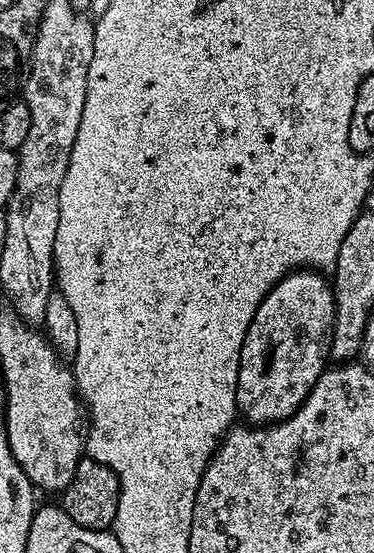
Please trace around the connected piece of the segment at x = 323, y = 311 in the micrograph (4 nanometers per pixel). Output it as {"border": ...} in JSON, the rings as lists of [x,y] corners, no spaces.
{"border":[[[294,270],[280,280],[274,288],[266,294],[263,302],[259,302],[259,310],[255,310],[255,318],[251,322],[251,326],[247,330],[247,338],[243,338],[243,350],[239,358],[239,378],[237,379],[237,410],[242,417],[246,416],[248,423],[253,426],[268,426],[277,423],[278,420],[286,420],[291,418],[291,414],[295,414],[299,410],[299,406],[303,406],[303,402],[311,394],[311,390],[315,386],[315,382],[319,382],[319,378],[327,371],[327,363],[330,359],[329,347],[333,341],[333,323],[335,322],[335,306],[333,300],[333,289],[330,281],[325,280],[320,271],[317,270]]]}

